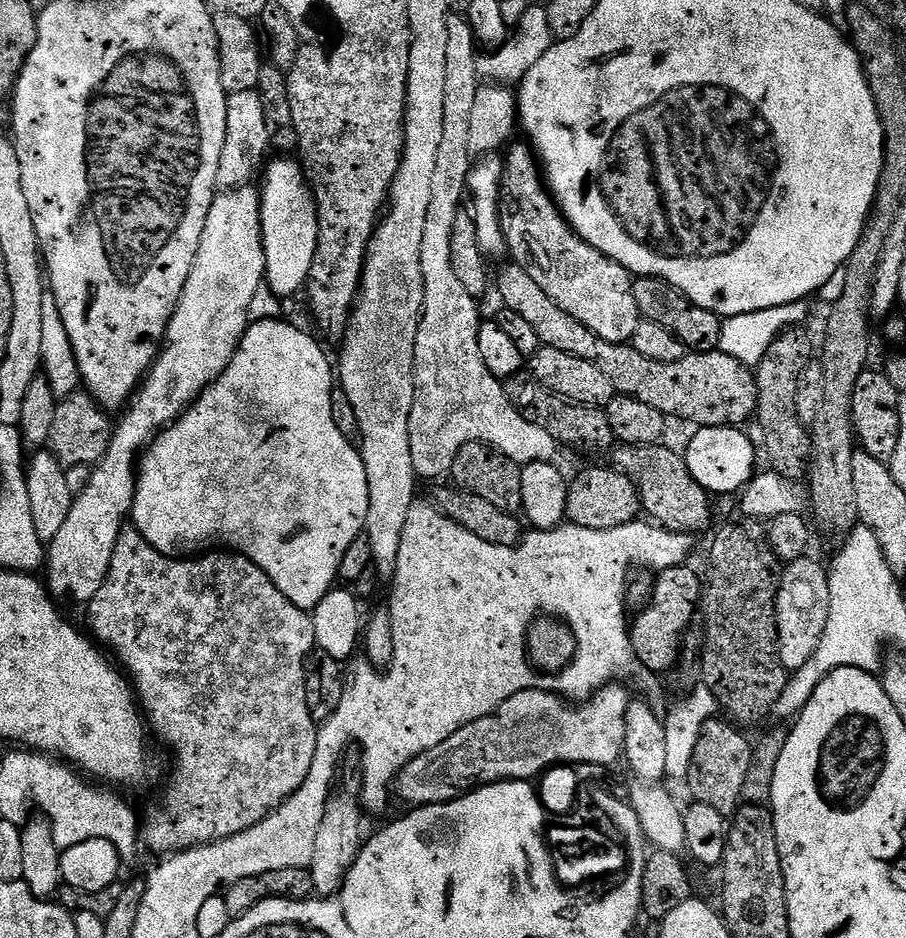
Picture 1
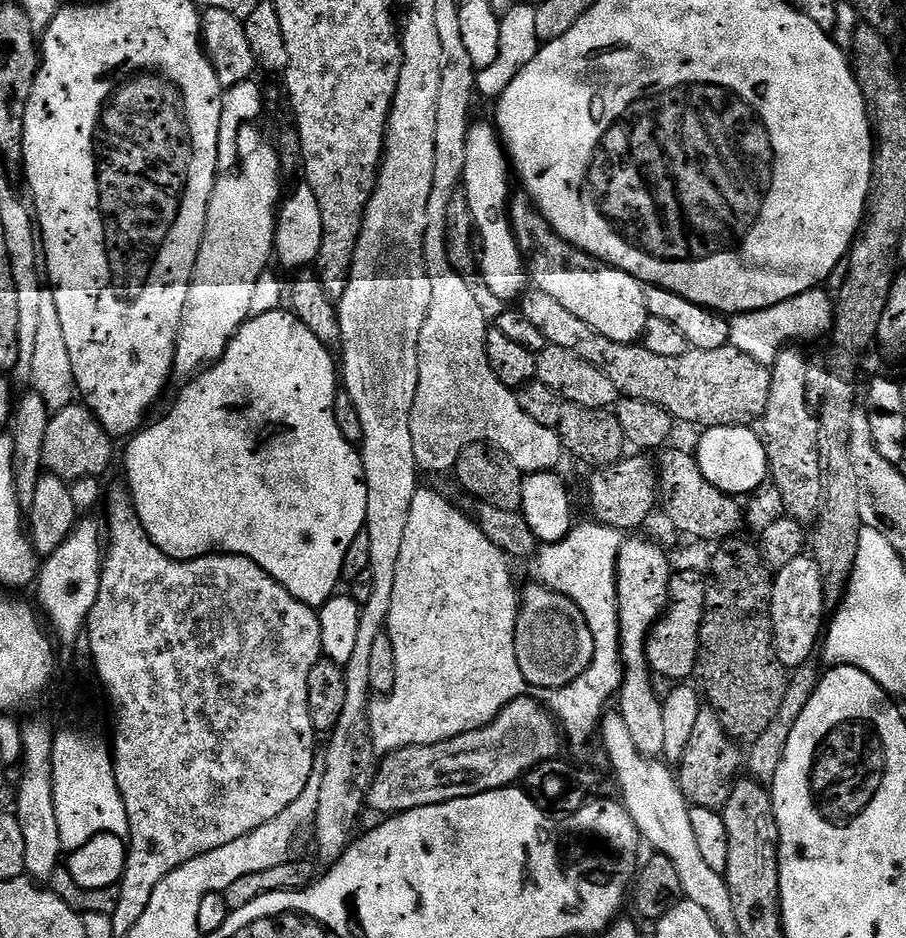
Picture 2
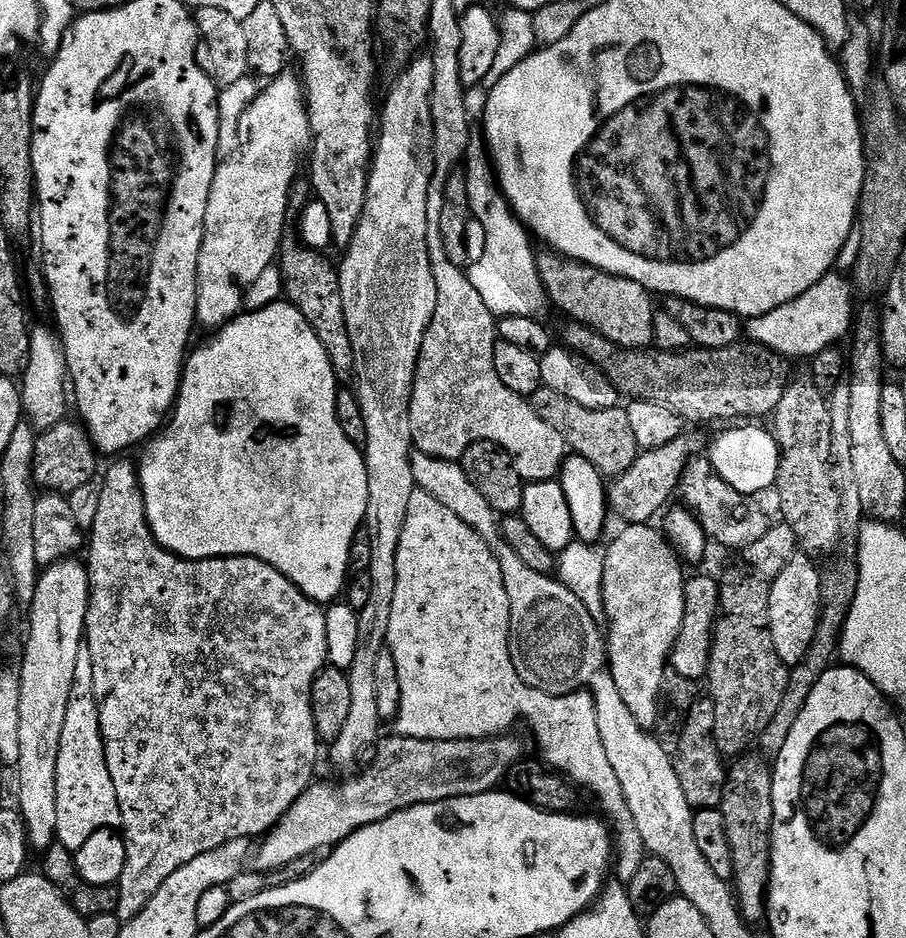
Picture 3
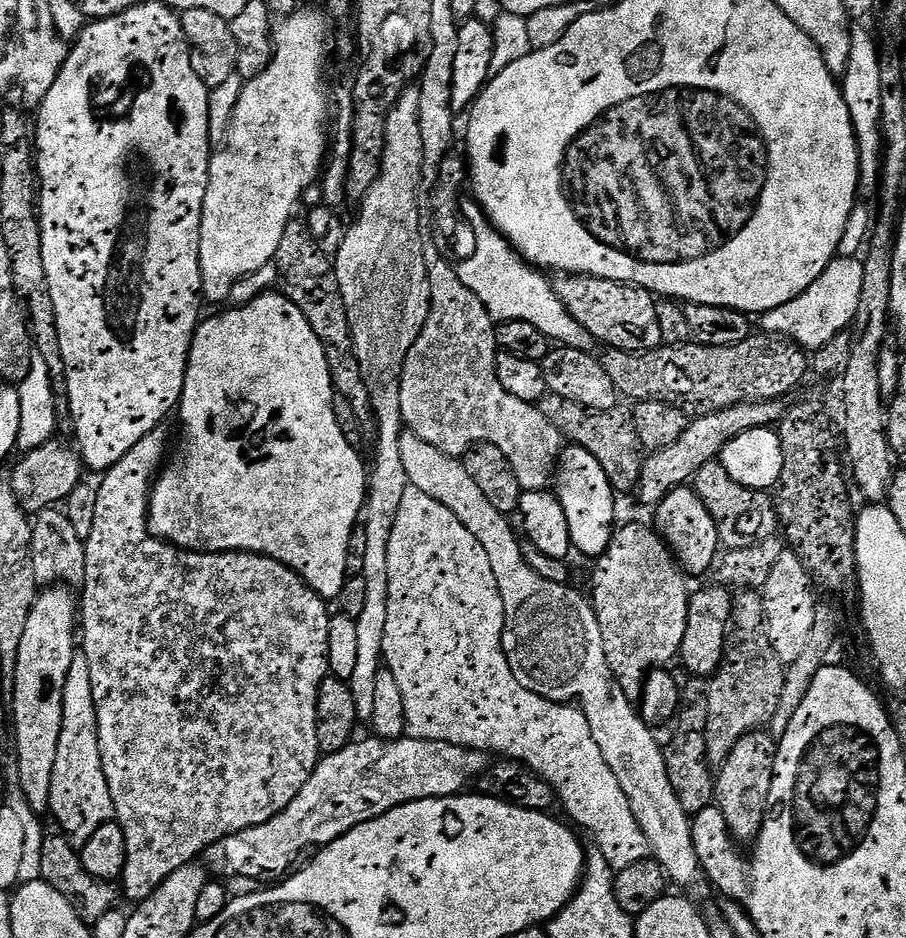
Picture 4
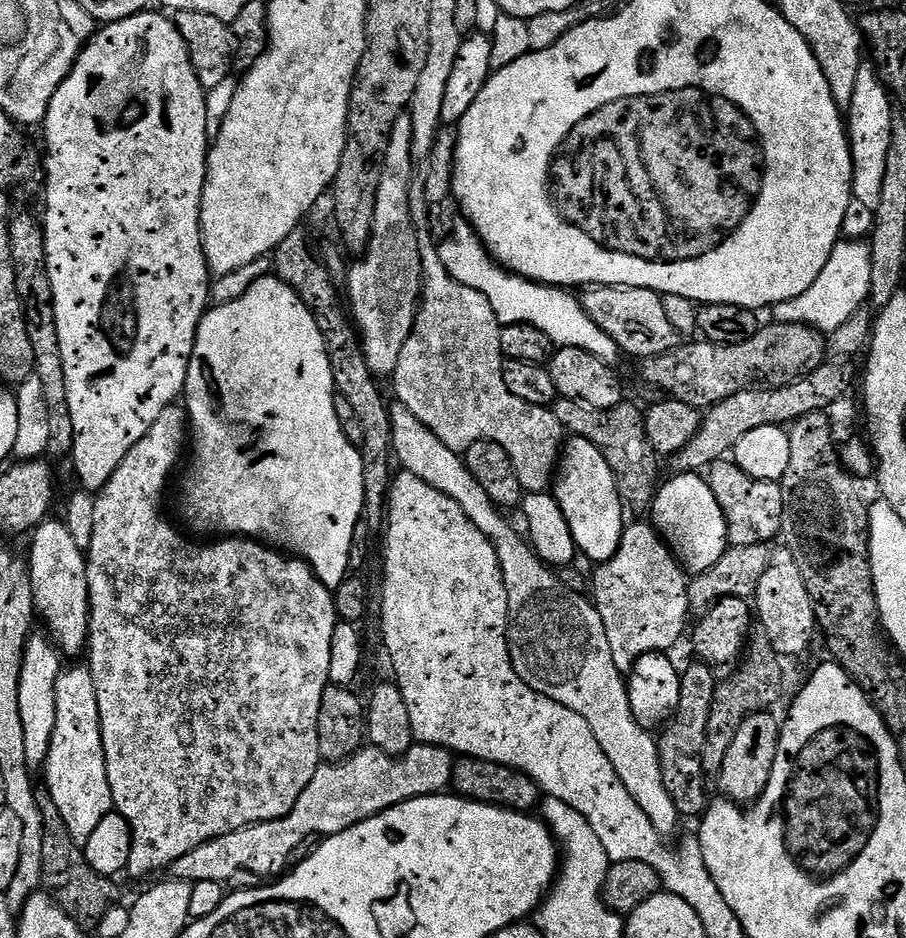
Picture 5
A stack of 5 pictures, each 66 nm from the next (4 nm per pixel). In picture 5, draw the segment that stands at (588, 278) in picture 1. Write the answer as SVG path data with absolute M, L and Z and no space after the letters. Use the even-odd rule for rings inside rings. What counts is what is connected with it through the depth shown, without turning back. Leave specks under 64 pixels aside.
M598 284L585 292L588 293L582 296L582 303L586 314L590 314L592 321L614 340L625 357L655 358L677 347L678 337L674 326L670 326L670 318L666 318L666 309L662 306L664 296L661 293L625 284Z

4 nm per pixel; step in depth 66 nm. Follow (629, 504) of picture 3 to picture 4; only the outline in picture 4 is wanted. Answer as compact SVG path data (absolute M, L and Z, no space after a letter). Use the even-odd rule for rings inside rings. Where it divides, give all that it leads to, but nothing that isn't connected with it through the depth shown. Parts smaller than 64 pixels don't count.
M783 399L744 400L729 408L695 417L682 434L682 438L678 438L678 442L670 442L670 446L651 453L645 459L638 485L641 502L649 506L661 504L666 494L670 494L676 488L685 487L695 477L698 469L706 466L706 462L717 459L722 449L734 442L738 434L746 434L746 430L755 428L772 428L779 425L786 411L784 403Z

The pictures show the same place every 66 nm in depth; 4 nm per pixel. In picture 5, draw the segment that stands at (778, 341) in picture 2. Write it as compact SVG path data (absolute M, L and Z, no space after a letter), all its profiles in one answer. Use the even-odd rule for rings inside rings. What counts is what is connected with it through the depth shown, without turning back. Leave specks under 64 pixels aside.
M841 239L834 246L826 266L822 266L822 274L814 278L814 286L806 290L806 294L798 294L798 298L787 300L771 309L771 319L778 324L795 324L821 334L831 334L842 326L855 312L865 307L870 294L870 266L872 265L872 249L860 240Z

